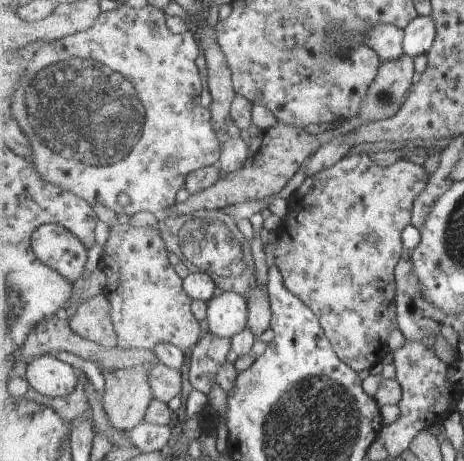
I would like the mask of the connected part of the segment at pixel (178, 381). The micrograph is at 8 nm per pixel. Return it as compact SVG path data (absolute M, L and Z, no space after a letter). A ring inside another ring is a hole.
M161 361L153 364L147 371L149 387L153 391L153 397L169 403L175 395L181 393L183 379L181 371L166 366Z

